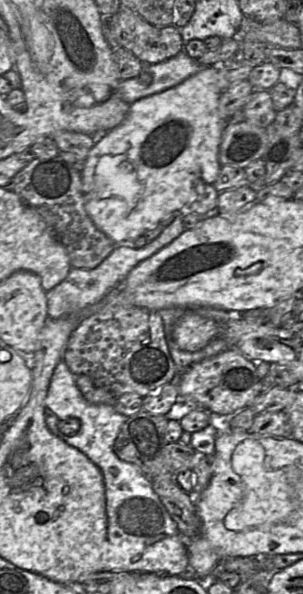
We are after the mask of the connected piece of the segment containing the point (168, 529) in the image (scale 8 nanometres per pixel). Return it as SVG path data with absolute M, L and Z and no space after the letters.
M64 360L56 365L45 399L45 423L53 433L48 422L49 409L60 420L79 419L81 427L76 434L57 437L84 453L103 474L107 535L103 544L100 571L185 575L190 571L188 541L154 492L151 480L135 465L119 459L114 452L115 439L128 417L118 413L112 405L88 402L77 387L75 379L76 376Z

